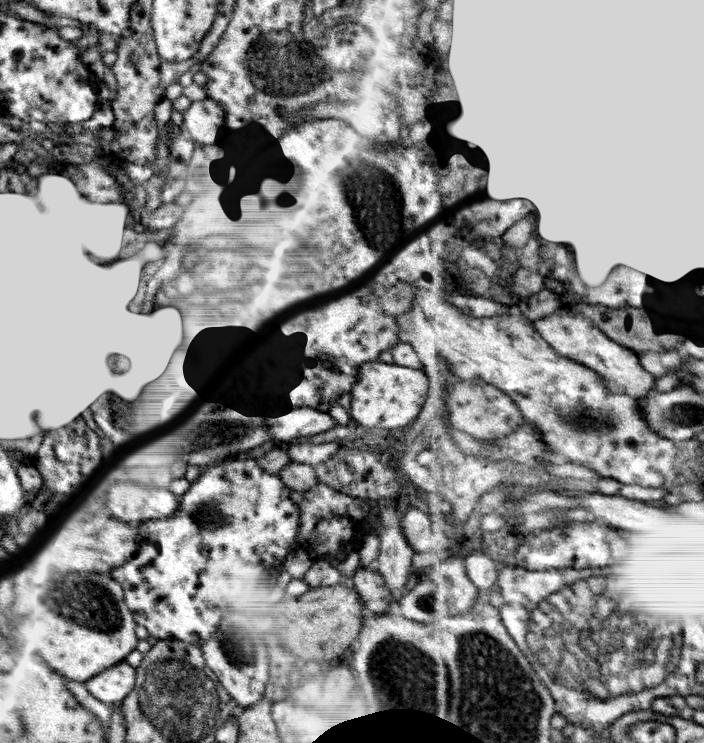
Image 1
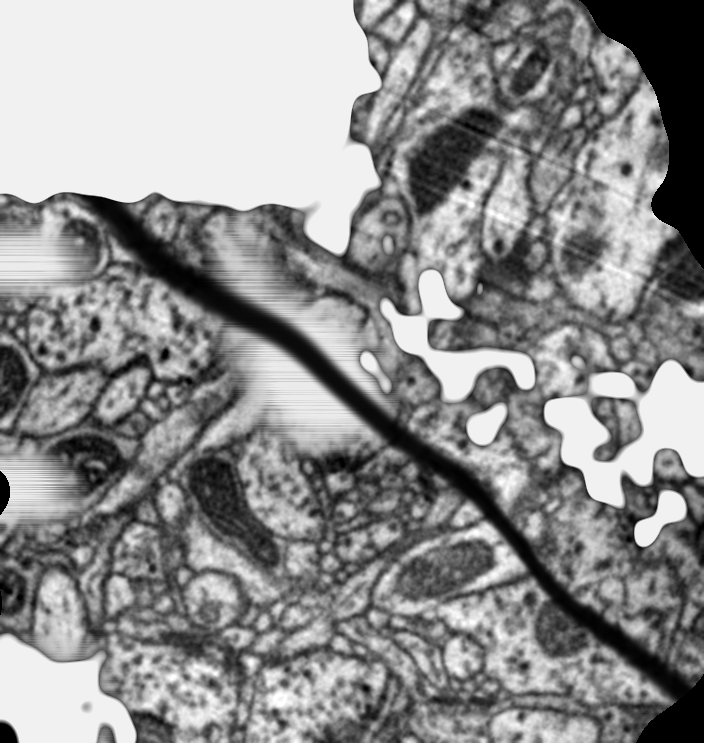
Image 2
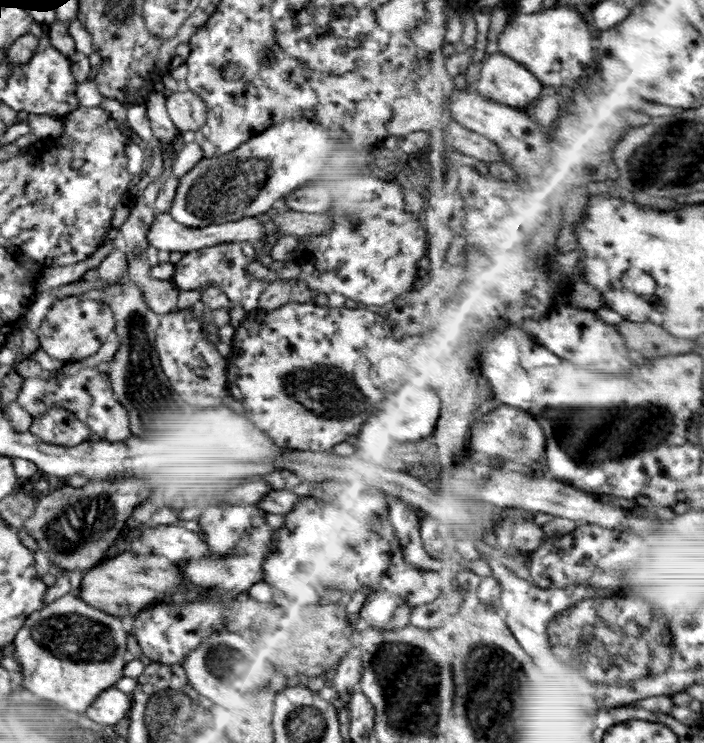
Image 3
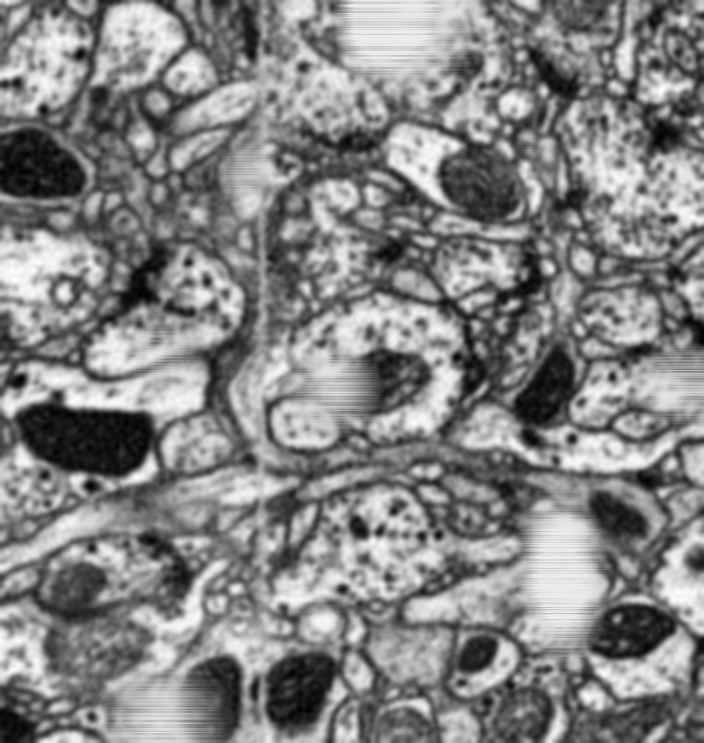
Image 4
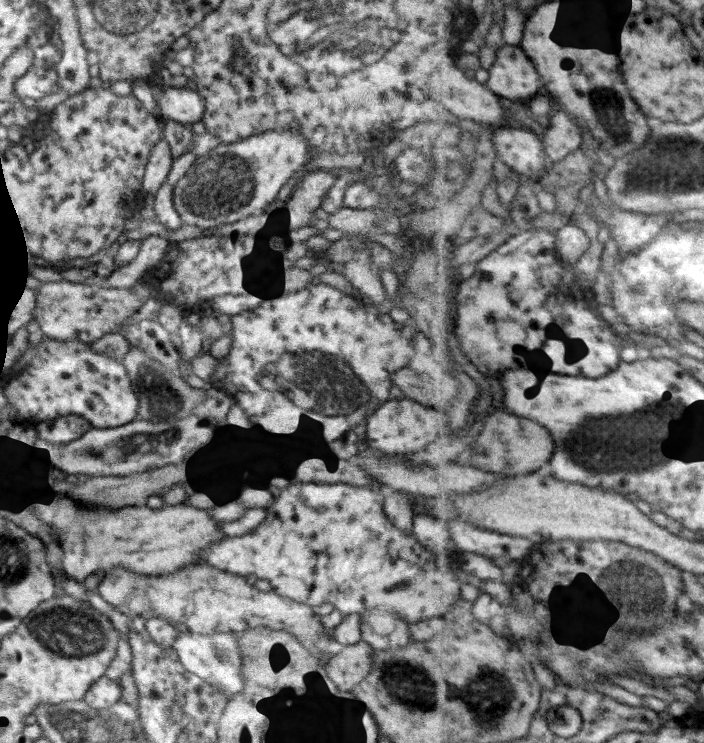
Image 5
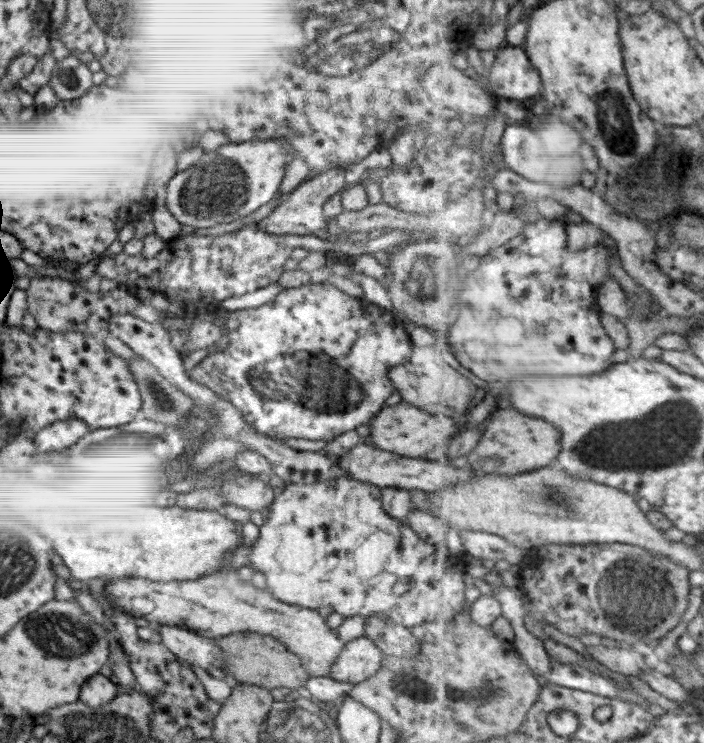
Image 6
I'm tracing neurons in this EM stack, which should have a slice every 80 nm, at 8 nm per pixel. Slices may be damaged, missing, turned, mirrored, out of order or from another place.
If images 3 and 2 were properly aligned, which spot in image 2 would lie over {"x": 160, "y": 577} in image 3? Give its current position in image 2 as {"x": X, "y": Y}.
{"x": 96, "y": 365}

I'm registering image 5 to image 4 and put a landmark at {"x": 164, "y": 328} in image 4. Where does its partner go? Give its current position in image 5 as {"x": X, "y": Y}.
{"x": 539, "y": 328}

